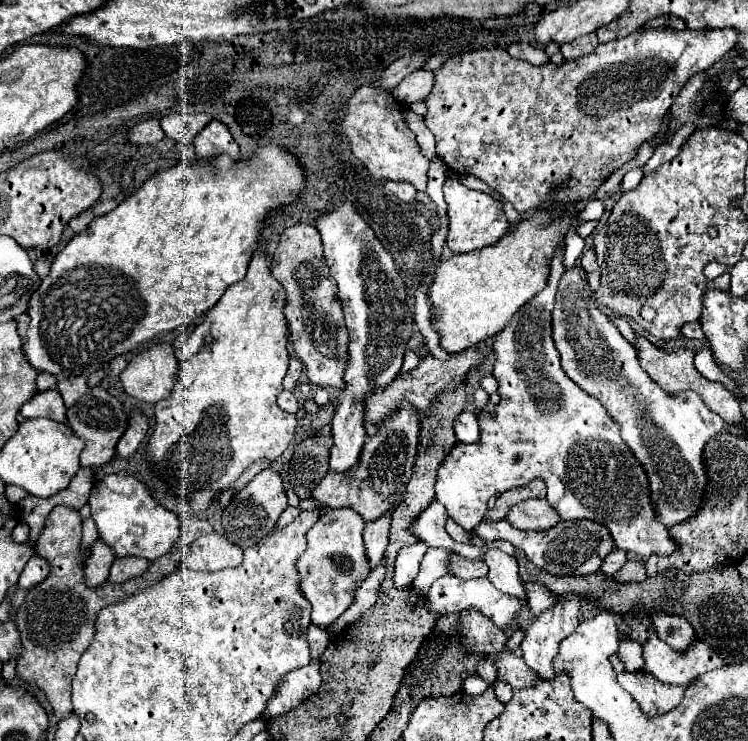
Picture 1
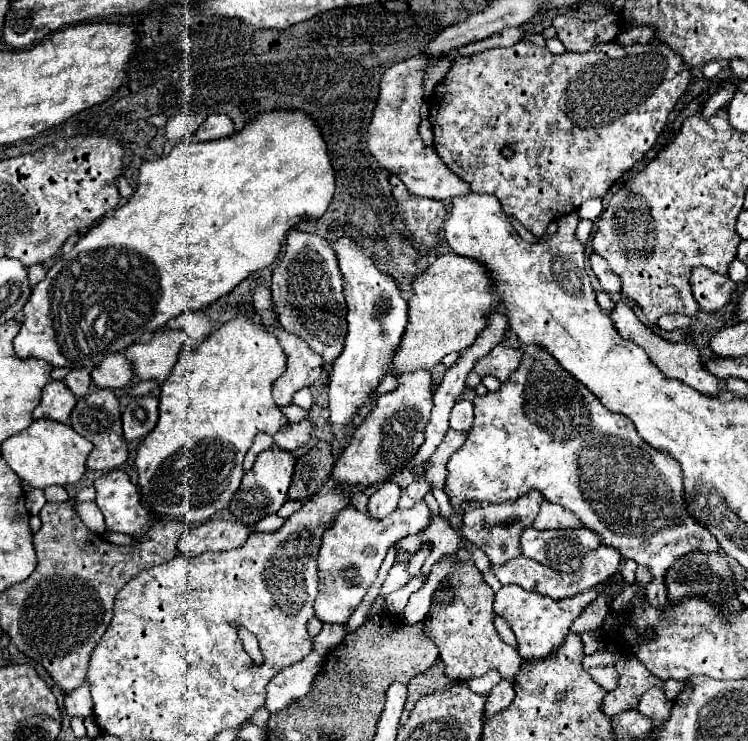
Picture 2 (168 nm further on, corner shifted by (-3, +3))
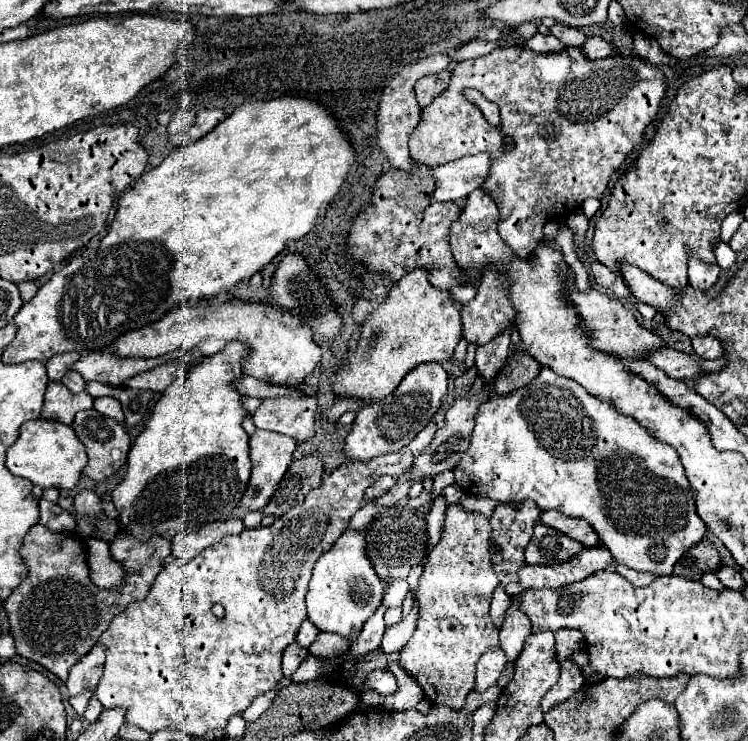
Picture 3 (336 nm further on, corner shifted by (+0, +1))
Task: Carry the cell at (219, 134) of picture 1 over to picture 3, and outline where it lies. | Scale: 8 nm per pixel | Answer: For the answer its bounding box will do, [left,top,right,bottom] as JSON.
[189,109,225,141]

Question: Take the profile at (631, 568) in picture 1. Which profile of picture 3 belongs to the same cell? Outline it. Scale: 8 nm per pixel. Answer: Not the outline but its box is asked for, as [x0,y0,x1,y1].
[555,629,585,663]

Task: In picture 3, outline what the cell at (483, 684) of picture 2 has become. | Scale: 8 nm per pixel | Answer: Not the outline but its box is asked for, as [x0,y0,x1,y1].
[477,645,507,691]

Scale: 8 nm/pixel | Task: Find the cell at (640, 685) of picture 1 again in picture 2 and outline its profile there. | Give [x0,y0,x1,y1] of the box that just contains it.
[588,667,620,691]

